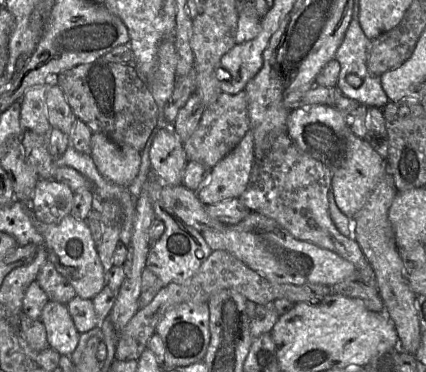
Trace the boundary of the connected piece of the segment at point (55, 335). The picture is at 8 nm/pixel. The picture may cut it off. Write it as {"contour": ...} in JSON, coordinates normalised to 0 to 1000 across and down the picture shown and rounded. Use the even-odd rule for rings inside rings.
{"contour":[[[115,806],[94,863],[106,874],[117,930],[141,952],[167,954],[183,930],[190,895],[153,817]]]}

